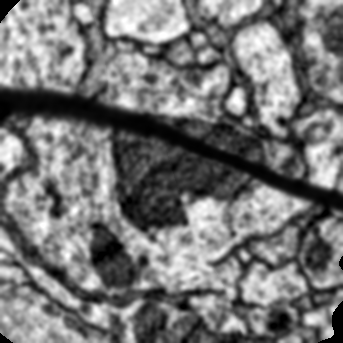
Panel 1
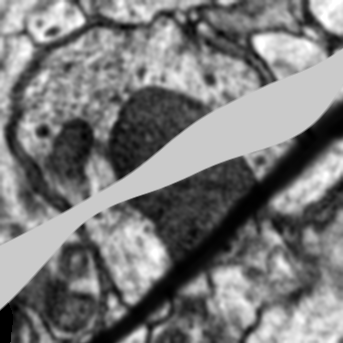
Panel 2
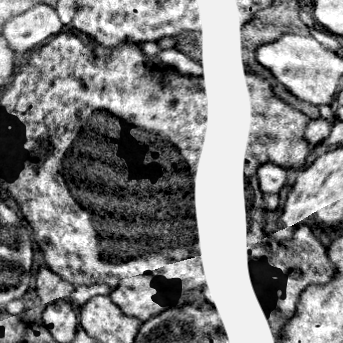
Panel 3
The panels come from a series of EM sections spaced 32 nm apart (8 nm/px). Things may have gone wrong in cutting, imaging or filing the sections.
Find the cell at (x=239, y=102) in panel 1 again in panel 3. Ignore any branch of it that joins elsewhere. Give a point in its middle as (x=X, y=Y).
(x=272, y=179)

